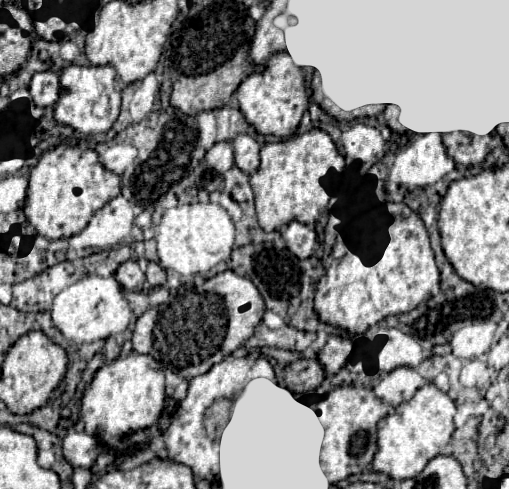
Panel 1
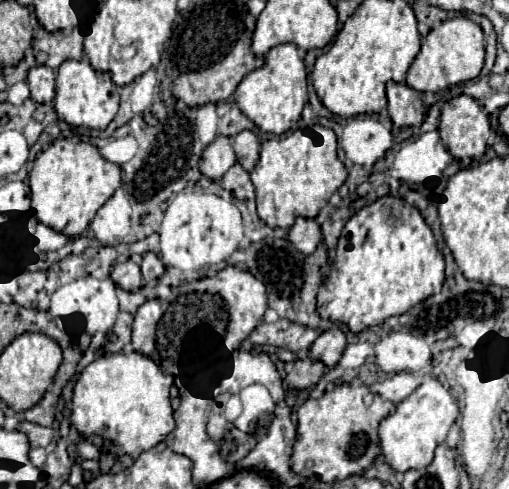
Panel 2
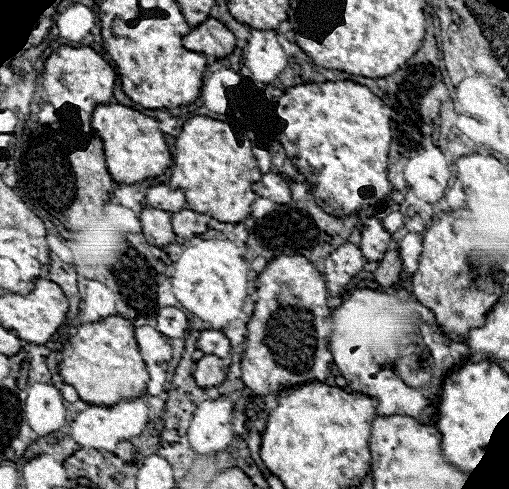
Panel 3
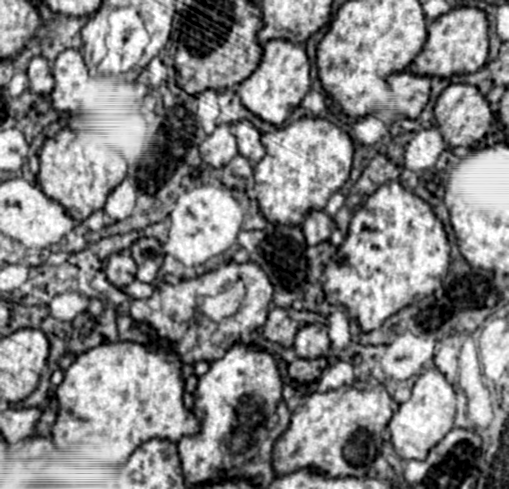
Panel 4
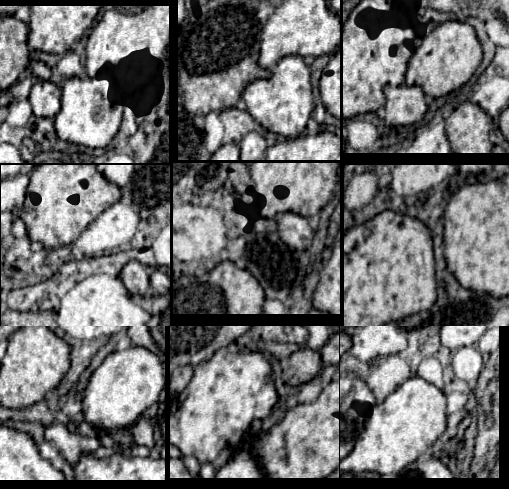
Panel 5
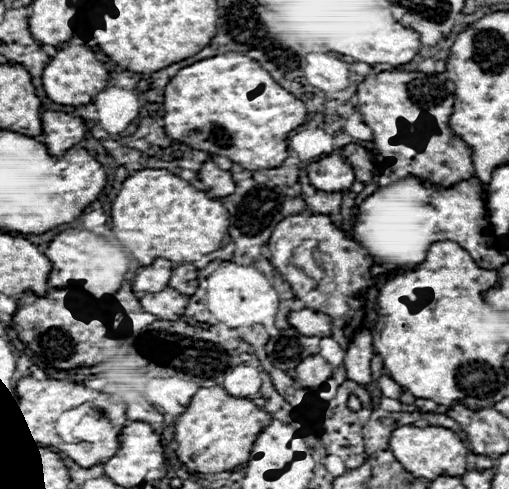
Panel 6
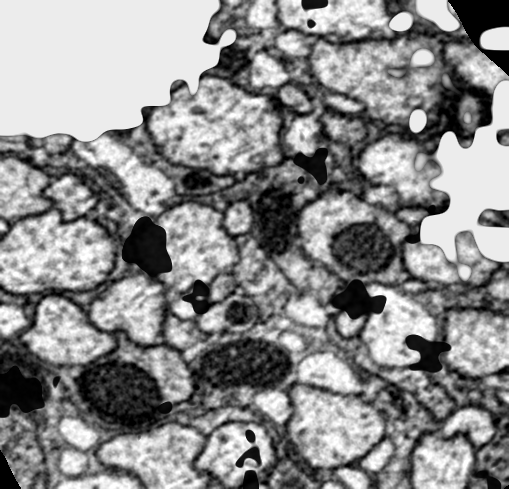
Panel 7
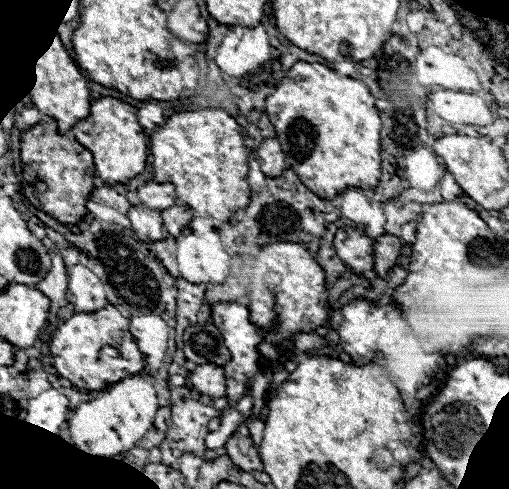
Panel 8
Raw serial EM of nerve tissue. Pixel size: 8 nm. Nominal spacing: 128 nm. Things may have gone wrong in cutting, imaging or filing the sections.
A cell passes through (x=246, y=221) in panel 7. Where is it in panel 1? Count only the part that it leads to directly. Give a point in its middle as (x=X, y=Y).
(x=301, y=240)

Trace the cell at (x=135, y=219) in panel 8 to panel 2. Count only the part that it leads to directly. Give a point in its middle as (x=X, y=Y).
(x=218, y=159)

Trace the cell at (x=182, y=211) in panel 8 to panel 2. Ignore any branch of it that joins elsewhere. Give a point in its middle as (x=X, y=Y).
(x=237, y=181)

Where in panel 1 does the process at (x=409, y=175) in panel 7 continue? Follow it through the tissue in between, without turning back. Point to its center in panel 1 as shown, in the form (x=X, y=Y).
(x=211, y=460)

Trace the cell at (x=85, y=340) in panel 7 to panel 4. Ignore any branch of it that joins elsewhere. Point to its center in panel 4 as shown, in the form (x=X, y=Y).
(x=301, y=2)

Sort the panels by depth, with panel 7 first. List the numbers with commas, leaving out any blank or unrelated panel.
7, 5, 1, 2, 3, 4, 6, 8

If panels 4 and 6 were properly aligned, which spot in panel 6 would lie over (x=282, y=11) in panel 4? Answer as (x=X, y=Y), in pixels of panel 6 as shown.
(x=21, y=275)

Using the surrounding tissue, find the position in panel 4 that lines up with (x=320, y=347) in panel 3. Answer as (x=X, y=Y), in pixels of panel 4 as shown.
(x=202, y=354)

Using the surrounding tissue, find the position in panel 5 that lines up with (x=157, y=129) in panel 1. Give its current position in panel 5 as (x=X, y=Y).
(x=156, y=135)

